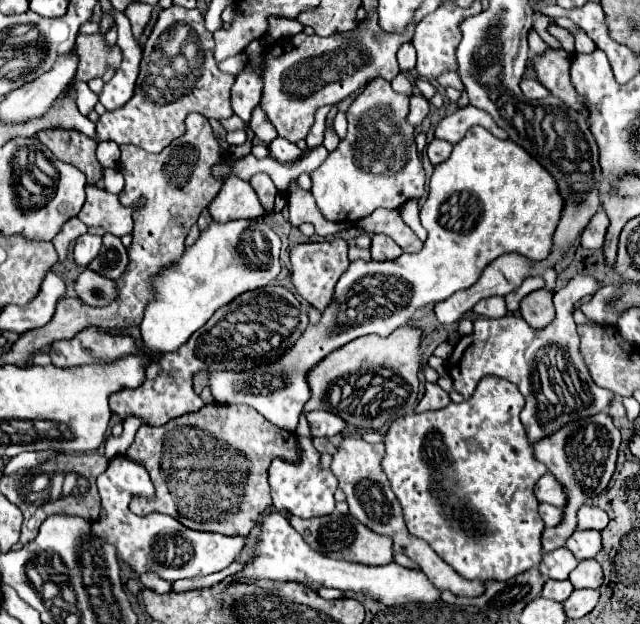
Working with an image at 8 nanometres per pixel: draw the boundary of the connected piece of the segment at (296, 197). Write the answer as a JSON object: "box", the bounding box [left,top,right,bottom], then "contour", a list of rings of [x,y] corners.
{"box":[287,180,349,236],"contour":[[[297,180],[289,182],[287,188],[287,206],[289,206],[289,222],[293,226],[301,226],[303,222],[311,222],[319,236],[331,236],[339,230],[349,228],[347,222],[331,222],[315,206],[313,196],[309,190],[301,188]]]}

